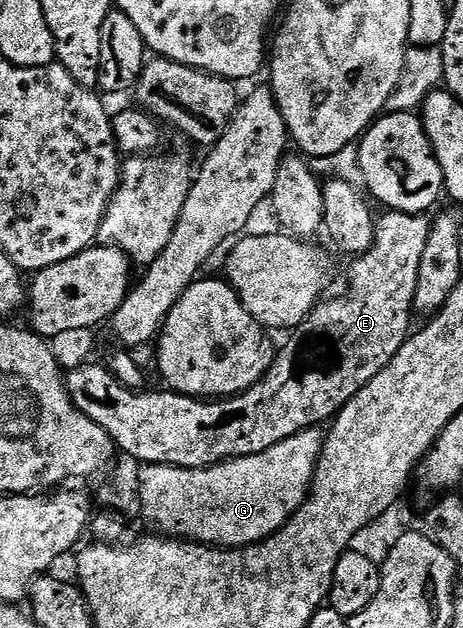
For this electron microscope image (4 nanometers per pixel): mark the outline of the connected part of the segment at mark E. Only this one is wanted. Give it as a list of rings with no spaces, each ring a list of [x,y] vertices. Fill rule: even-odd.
[[[384,211],[375,221],[375,241],[369,251],[363,255],[356,255],[350,262],[351,264],[351,289],[348,290],[347,296],[339,296],[336,300],[324,299],[316,304],[315,309],[307,316],[306,320],[299,325],[297,332],[299,337],[284,350],[278,353],[277,359],[267,369],[267,373],[259,379],[254,386],[238,392],[235,396],[224,396],[222,398],[200,398],[198,396],[184,396],[181,392],[174,390],[162,390],[163,392],[151,392],[152,390],[136,390],[127,388],[118,378],[116,378],[110,367],[94,362],[86,362],[68,371],[65,381],[68,390],[68,396],[72,399],[77,410],[83,415],[87,415],[90,419],[105,429],[111,435],[111,440],[115,443],[116,449],[124,456],[132,456],[139,460],[141,465],[145,464],[164,464],[165,466],[173,466],[174,468],[209,468],[213,464],[222,464],[224,460],[236,460],[237,458],[245,458],[253,454],[261,454],[265,450],[269,450],[269,446],[277,446],[277,442],[285,442],[285,438],[293,438],[293,434],[303,432],[306,428],[326,425],[328,422],[334,421],[335,417],[346,404],[353,399],[359,391],[369,382],[373,382],[373,378],[377,378],[377,374],[381,374],[381,370],[385,370],[385,366],[389,366],[389,362],[393,362],[393,358],[397,354],[397,350],[401,350],[401,346],[406,342],[408,336],[413,331],[411,325],[411,312],[416,311],[415,295],[417,294],[417,274],[421,274],[421,258],[425,255],[425,242],[429,242],[429,234],[431,233],[432,221],[426,215],[416,214],[414,212],[392,212]]]

